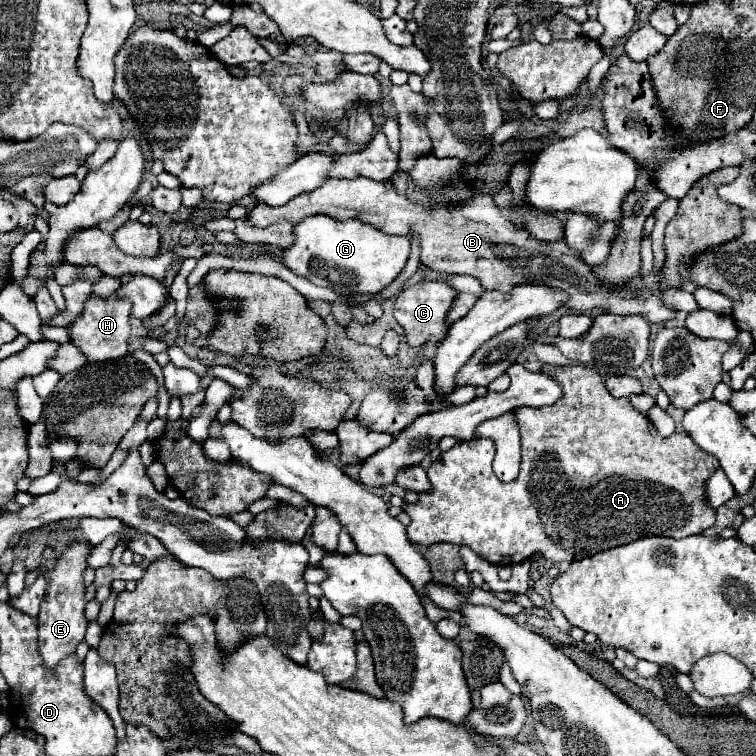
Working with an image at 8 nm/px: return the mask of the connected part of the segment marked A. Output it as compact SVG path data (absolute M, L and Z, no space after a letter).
M561 366L553 368L547 372L561 388L563 396L559 402L551 406L541 406L541 408L527 408L519 406L515 408L515 420L519 426L521 434L521 470L519 476L513 482L501 482L493 470L491 462L495 458L495 442L491 438L481 438L481 440L471 440L471 442L461 442L455 448L441 452L439 458L431 464L427 470L427 476L433 484L433 492L419 496L419 504L407 504L403 506L405 512L411 516L411 524L407 526L407 536L411 538L413 544L419 546L431 546L437 542L451 542L457 546L469 546L473 552L477 552L481 558L485 558L491 564L517 564L527 560L529 556L541 552L543 558L551 562L575 562L585 556L593 556L595 552L609 550L621 544L629 544L633 540L639 540L641 536L671 536L671 538L687 538L693 534L701 534L703 530L711 528L715 524L715 508L707 504L705 496L705 482L719 470L719 460L713 454L703 452L687 434L673 434L669 438L661 438L655 426L647 420L645 414L635 410L627 398L613 398L605 386L603 376L599 376L593 368L587 366Z

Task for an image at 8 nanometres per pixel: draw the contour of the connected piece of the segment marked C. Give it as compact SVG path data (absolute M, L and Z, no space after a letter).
M421 282L407 288L403 296L395 302L395 318L407 332L407 344L415 348L427 342L441 342L449 332L449 324L445 322L445 318L453 308L455 300L457 292L445 282Z

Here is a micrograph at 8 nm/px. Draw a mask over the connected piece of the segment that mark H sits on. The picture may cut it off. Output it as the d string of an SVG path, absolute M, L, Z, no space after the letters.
M117 292L105 298L89 294L85 300L83 312L71 324L71 330L69 330L71 342L81 350L81 354L89 362L107 362L107 360L123 358L127 354L127 342L131 336L129 316L131 316L131 302L125 298L119 298Z

